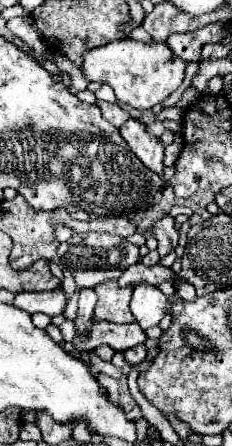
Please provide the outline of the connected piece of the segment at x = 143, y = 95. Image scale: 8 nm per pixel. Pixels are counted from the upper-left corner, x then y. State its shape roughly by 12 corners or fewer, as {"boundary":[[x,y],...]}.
{"boundary":[[123,38],[85,50],[87,80],[149,110],[183,84],[167,44]]}

